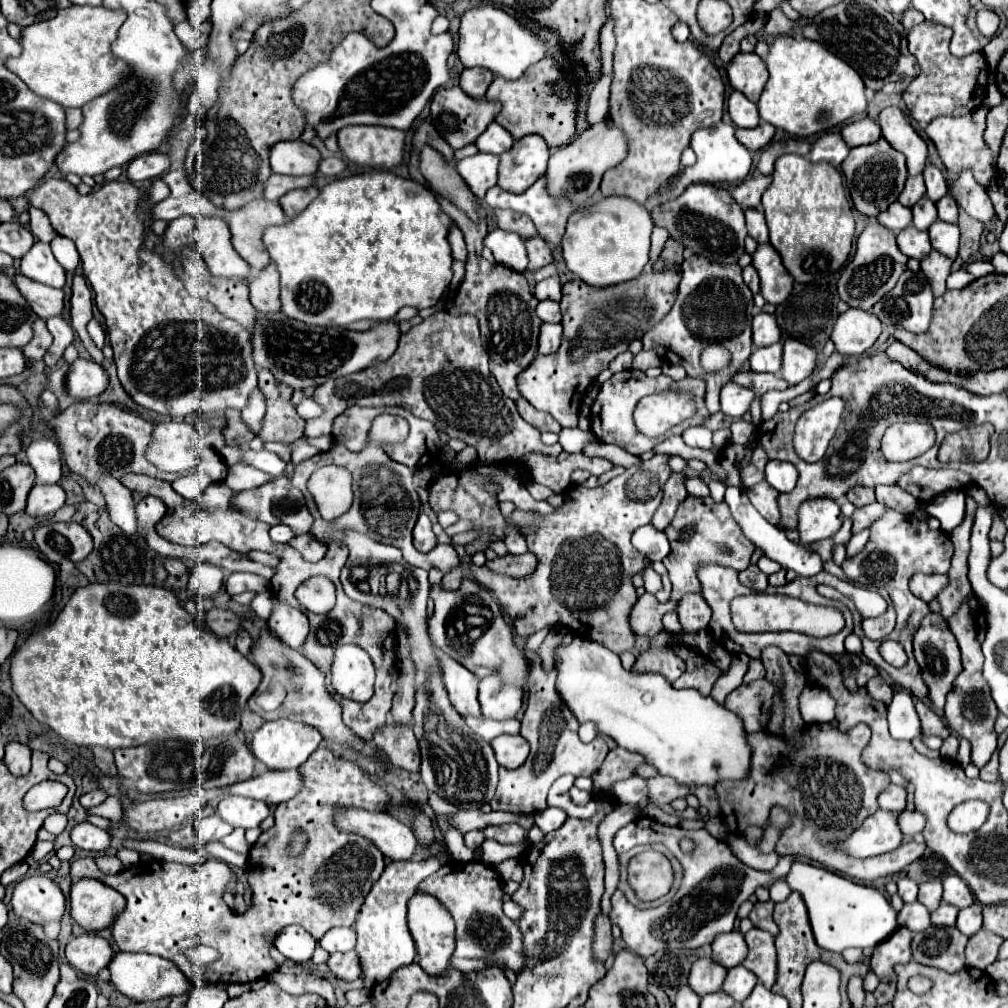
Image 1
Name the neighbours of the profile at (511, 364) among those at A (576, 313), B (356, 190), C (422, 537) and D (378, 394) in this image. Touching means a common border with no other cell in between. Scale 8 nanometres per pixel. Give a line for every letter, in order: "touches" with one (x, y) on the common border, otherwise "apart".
A: touches (519, 373)
B: touches (446, 213)
C: apart
D: touches (485, 351)

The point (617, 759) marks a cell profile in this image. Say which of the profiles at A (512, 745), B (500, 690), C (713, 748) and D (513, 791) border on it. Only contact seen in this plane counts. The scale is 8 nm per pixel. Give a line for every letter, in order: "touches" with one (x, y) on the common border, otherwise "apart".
A: apart
B: apart
C: touches (633, 753)
D: touches (601, 764)

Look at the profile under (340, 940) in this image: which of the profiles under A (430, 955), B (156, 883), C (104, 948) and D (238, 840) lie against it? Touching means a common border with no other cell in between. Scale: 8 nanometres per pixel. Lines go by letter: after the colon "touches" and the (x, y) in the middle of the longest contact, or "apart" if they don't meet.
A: apart
B: touches (334, 927)
C: apart
D: apart

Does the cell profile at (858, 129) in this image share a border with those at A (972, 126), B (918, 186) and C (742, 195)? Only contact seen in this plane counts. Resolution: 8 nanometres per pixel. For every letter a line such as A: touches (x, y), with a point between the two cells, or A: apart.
A: apart
B: apart
C: apart

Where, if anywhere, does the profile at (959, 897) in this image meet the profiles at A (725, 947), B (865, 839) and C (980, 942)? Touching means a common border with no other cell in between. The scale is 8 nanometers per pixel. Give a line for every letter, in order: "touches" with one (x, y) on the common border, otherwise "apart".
A: apart
B: apart
C: apart

